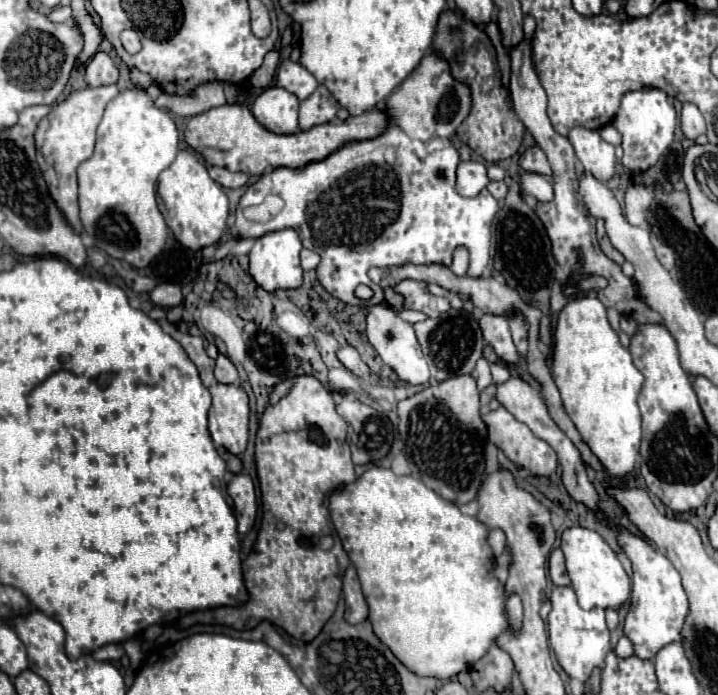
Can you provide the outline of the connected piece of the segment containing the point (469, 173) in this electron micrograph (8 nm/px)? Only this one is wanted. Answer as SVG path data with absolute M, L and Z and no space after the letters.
M461 161L457 167L457 193L463 197L477 197L487 185L487 167L479 161Z

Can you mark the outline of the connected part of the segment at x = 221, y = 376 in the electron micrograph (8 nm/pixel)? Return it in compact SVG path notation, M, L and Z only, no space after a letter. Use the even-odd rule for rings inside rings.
M219 355L217 357L217 367L215 367L215 379L223 385L233 385L239 381L239 375L237 375L237 369L235 365L225 357L225 355Z

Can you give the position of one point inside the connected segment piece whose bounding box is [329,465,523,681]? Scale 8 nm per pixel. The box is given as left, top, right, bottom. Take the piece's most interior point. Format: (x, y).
(426, 570)

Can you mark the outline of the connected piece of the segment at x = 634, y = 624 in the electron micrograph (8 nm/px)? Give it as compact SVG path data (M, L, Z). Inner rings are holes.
M619 531L619 545L633 563L633 597L631 597L631 609L625 615L623 623L625 635L633 643L635 657L655 659L655 655L667 643L679 641L679 631L687 615L687 595L681 587L681 577L671 565L671 561L665 555L657 553L643 537Z

